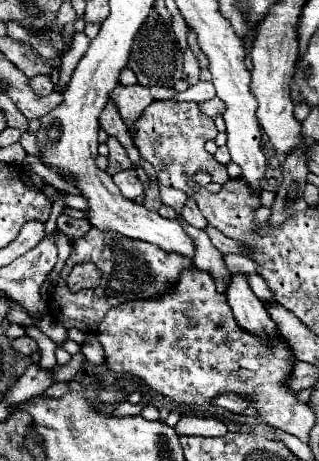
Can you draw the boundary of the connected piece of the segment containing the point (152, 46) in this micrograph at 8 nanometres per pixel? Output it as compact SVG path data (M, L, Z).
M156 19L152 23L148 21L136 35L128 67L136 73L138 83L142 83L142 85L172 87L176 81L182 79L182 57L184 57L184 53L180 51L178 43L176 43L170 23L166 23L164 19Z

